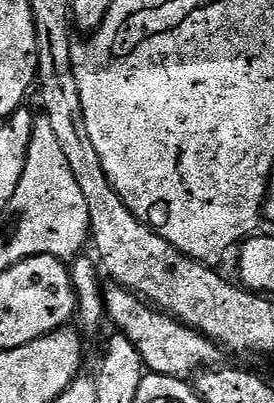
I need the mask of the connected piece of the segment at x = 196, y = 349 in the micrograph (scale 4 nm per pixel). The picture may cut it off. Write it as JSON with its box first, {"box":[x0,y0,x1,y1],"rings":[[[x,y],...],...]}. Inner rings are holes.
{"box":[103,286,222,379],"rings":[[[110,286],[103,291],[105,315],[119,333],[125,334],[138,348],[138,356],[142,356],[145,367],[151,373],[170,376],[171,378],[191,379],[197,372],[212,368],[222,355],[221,347],[211,342],[205,334],[190,329],[177,318],[171,318],[163,310],[148,305],[144,299],[119,286]]]}

